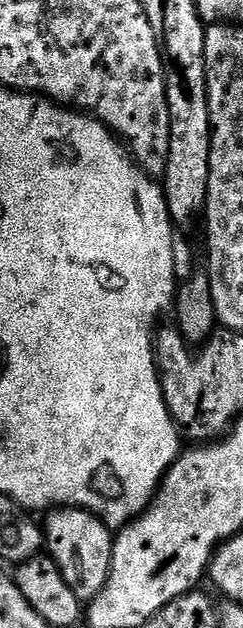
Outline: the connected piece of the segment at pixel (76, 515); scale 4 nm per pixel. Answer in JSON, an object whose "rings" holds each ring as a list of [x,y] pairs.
{"rings":[[[59,506],[51,509],[45,518],[45,553],[58,565],[68,588],[76,592],[78,601],[89,604],[106,587],[115,540],[111,527],[105,526],[92,512],[81,510],[78,506]]]}

